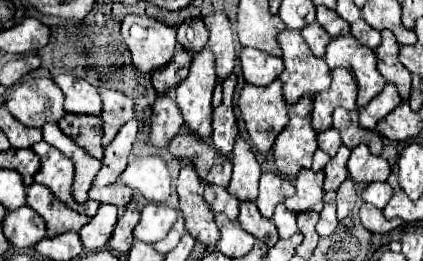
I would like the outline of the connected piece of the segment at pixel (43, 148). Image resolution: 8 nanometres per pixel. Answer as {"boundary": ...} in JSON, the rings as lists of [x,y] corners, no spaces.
{"boundary":[[[45,141],[35,143],[35,147],[31,147],[31,149],[41,159],[41,169],[35,175],[35,183],[45,185],[61,203],[65,203],[73,211],[83,213],[87,217],[93,217],[99,203],[95,203],[95,201],[77,203],[71,197],[71,185],[73,185],[73,163],[71,163],[71,159],[67,159],[61,151],[57,151],[55,147],[51,147]]]}

